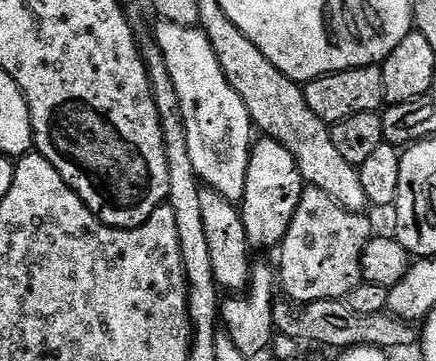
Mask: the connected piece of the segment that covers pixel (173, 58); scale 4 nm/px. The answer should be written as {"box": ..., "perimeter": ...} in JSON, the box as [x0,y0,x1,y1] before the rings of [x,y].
{"box":[152,21,256,205],"perimeter":[[[165,21],[157,24],[152,35],[153,42],[164,53],[168,73],[172,77],[172,85],[176,85],[176,93],[180,97],[180,109],[182,119],[186,122],[186,136],[188,137],[188,157],[192,157],[192,169],[196,169],[199,180],[209,190],[220,193],[228,202],[235,205],[241,204],[244,197],[244,189],[248,185],[248,161],[250,149],[256,139],[256,128],[250,114],[248,105],[240,99],[240,93],[232,89],[228,77],[224,75],[224,69],[216,57],[212,47],[212,41],[198,27],[185,27]]]}

